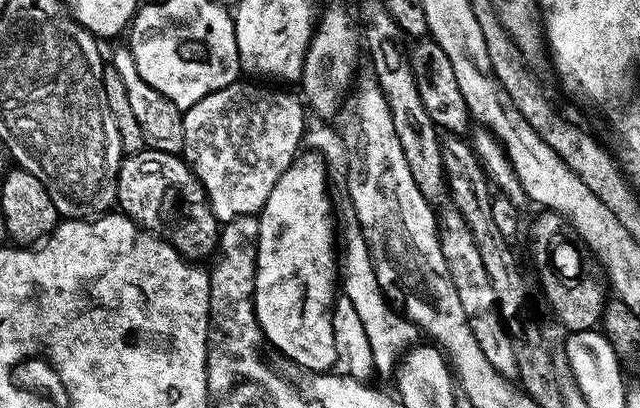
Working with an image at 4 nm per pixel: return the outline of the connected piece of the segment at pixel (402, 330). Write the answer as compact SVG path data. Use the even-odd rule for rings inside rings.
M351 227L346 233L346 289L344 296L356 307L356 315L360 315L360 321L364 323L364 331L368 334L368 341L372 343L372 355L374 367L379 374L395 372L396 366L402 361L404 354L419 340L420 330L413 321L407 319L401 312L393 313L390 310L387 294L382 291L382 284L378 282L378 276L374 270L374 260L370 258L370 249L366 246L366 240L361 230Z

